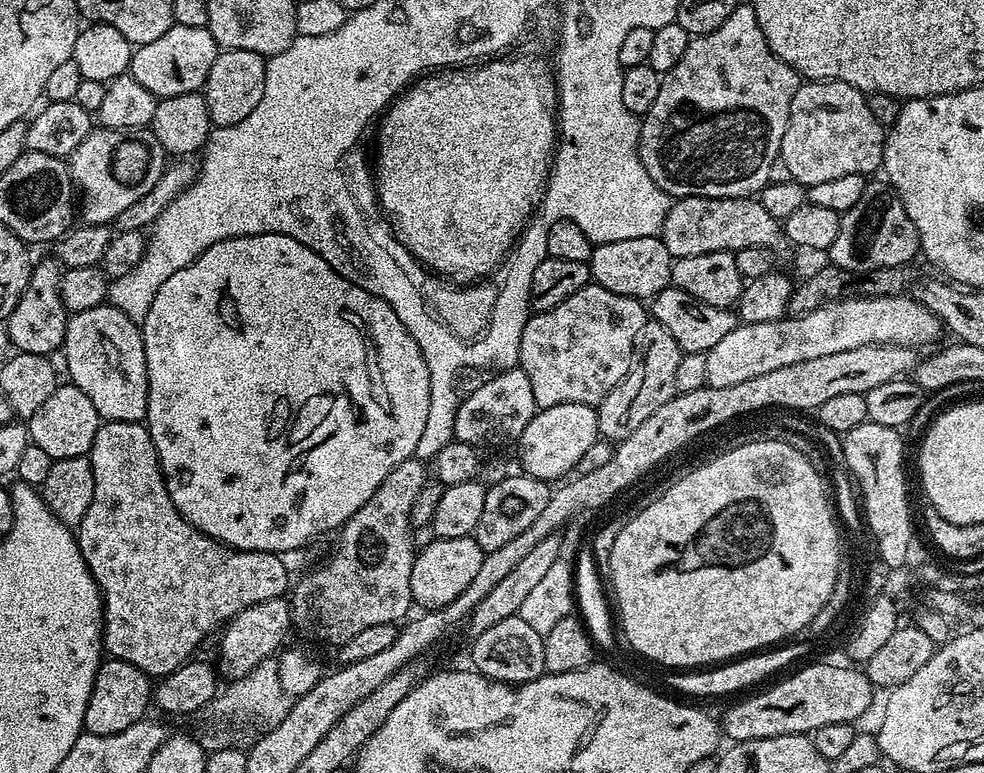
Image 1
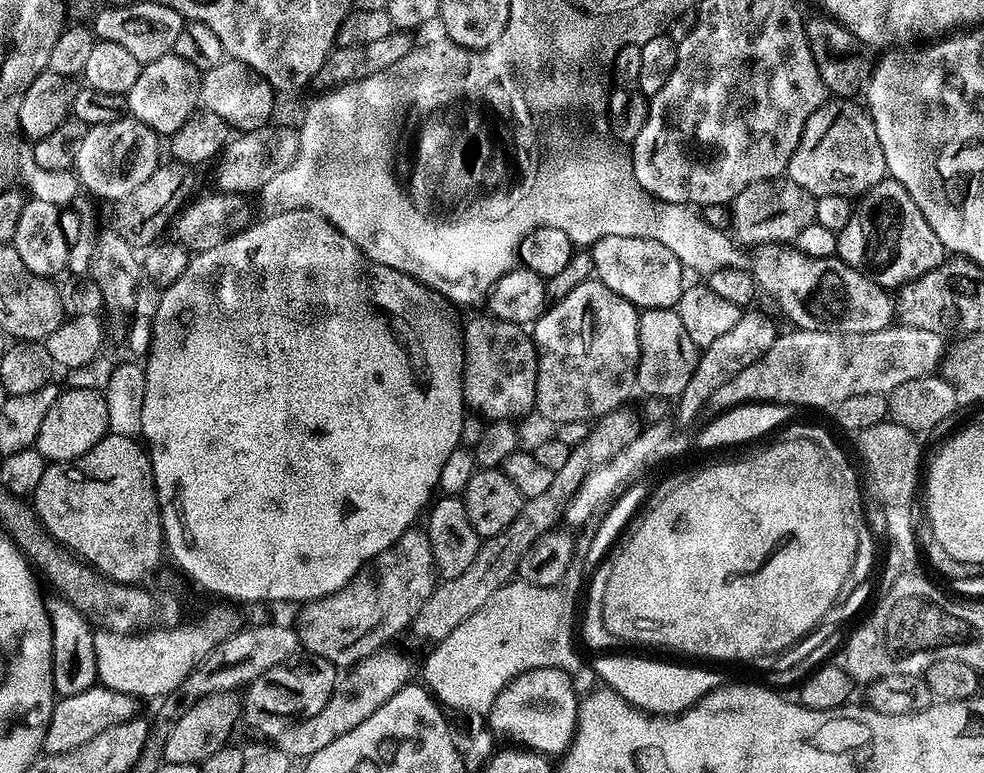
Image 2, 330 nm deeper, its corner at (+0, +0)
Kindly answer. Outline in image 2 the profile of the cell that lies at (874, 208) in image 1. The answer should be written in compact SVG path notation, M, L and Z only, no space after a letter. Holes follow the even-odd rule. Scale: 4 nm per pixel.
M886 178L859 197L849 225L836 237L836 256L881 288L895 290L934 270L946 259L946 250L938 242L938 234L930 230L930 222L926 222L922 210L918 210L918 202L910 198L906 186Z

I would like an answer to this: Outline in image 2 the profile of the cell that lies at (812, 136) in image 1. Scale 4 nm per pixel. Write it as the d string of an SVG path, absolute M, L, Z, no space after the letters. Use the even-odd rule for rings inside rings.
M829 98L806 122L790 162L787 179L814 197L842 194L859 198L888 176L886 154L878 142L872 116L863 103L852 98Z

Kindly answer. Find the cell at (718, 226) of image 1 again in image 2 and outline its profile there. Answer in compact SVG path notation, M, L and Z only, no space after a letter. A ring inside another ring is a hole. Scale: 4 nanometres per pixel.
M791 243L757 244L750 252L750 271L757 287L780 307L780 312L789 320L789 325L802 332L837 332L842 337L861 336L881 332L894 324L894 300L880 285L863 276L836 256L810 258L802 254Z

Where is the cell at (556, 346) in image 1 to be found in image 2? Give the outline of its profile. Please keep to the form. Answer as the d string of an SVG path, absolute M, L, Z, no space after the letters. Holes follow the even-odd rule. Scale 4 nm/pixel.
M595 278L574 285L556 305L546 307L530 332L536 346L535 411L553 420L556 426L579 420L595 422L601 416L617 411L628 396L624 379L633 375L640 357L639 321L640 312L635 306Z

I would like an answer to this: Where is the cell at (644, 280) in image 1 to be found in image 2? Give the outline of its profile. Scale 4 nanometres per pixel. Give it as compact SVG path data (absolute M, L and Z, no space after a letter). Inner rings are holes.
M655 235L650 238L626 238L607 236L591 245L592 268L595 279L600 280L614 294L626 298L638 310L645 308L675 308L686 287L686 270L678 262L678 254L670 250L663 239Z

